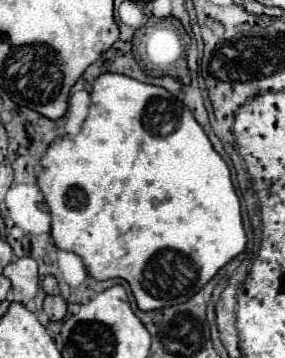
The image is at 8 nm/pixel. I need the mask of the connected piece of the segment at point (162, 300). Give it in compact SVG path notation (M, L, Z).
M117 73L99 75L91 89L91 107L89 107L89 115L87 115L81 131L77 135L65 135L65 137L57 139L55 143L51 143L39 165L41 165L41 169L37 175L37 185L43 191L43 197L49 205L51 235L53 235L55 245L63 251L71 251L71 253L79 255L83 259L89 275L95 277L97 281L113 279L113 277L125 279L129 283L129 287L135 295L137 307L141 311L153 311L153 309L169 307L169 305L181 305L181 301L189 301L189 297L193 297L193 293L197 293L197 289L203 289L205 283L211 281L221 267L225 267L233 257L237 257L245 249L247 237L243 231L239 197L231 183L231 173L229 173L227 163L213 149L209 137L201 129L201 125L193 119L191 111L163 87L147 85L147 83L135 81L127 75L117 75Z

